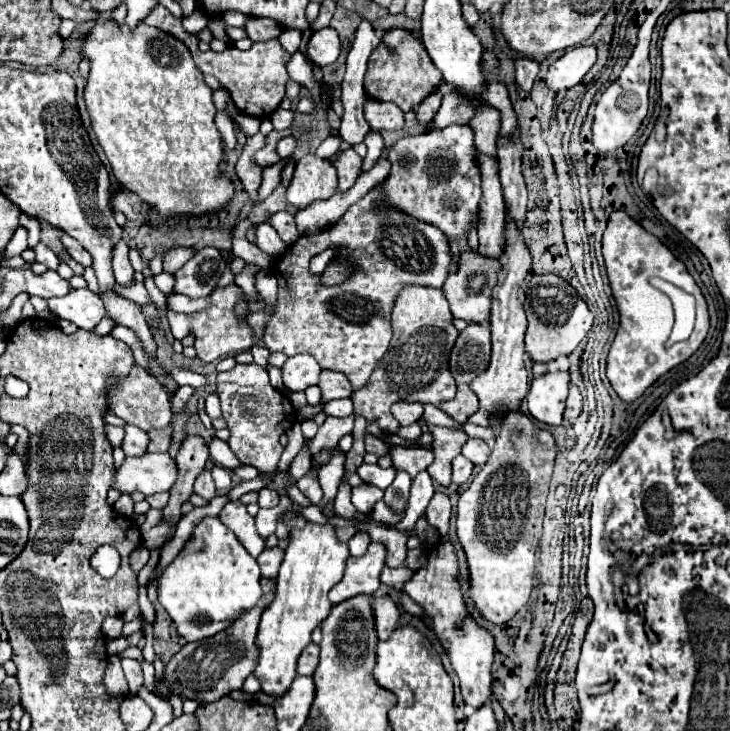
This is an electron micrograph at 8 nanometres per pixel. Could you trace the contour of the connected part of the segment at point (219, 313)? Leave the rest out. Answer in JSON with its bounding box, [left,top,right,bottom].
[165,283,253,363]

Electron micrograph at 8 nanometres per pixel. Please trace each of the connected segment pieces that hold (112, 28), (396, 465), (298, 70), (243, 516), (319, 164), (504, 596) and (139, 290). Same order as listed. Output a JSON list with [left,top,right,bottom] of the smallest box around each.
[[81,21,233,215],[391,447,433,479],[287,51,319,91],[219,503,265,557],[287,155,337,207],[457,411,557,623],[117,281,155,307]]

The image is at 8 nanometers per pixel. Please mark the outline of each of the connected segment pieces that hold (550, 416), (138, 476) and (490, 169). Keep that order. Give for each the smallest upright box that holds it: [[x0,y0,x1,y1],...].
[[527,371,569,425],[113,453,177,495],[477,153,505,259]]

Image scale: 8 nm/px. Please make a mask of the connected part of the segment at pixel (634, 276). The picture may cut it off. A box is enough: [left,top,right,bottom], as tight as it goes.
[603,211,709,401]

